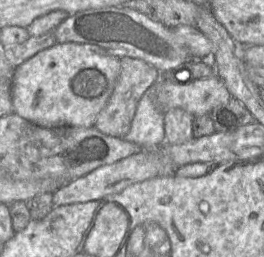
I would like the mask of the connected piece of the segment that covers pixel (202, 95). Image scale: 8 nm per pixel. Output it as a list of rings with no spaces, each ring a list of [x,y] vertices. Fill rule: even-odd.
[[[216,74],[186,84],[173,83],[161,77],[152,88],[156,103],[164,114],[172,108],[181,108],[194,117],[209,114],[232,97]]]

